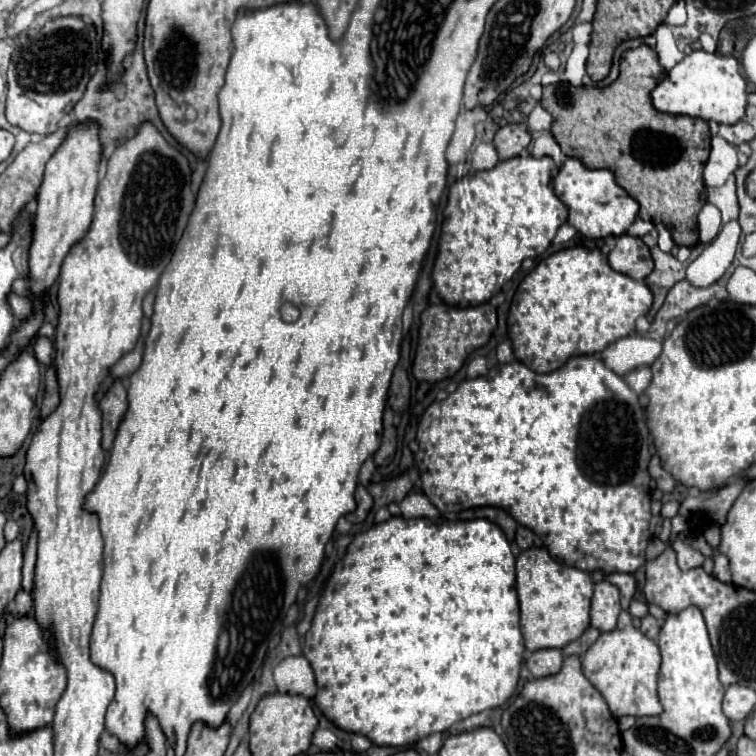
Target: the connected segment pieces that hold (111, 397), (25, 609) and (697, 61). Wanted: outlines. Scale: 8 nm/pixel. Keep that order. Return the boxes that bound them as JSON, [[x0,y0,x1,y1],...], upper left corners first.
[[98,379,128,451],[6,591,32,617],[652,49,746,123]]

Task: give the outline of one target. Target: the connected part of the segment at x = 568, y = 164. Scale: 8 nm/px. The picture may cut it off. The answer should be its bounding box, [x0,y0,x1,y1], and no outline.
[554,157,638,239]

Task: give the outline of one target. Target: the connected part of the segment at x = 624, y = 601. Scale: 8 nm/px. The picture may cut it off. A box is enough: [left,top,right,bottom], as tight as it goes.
[606,573,636,611]

